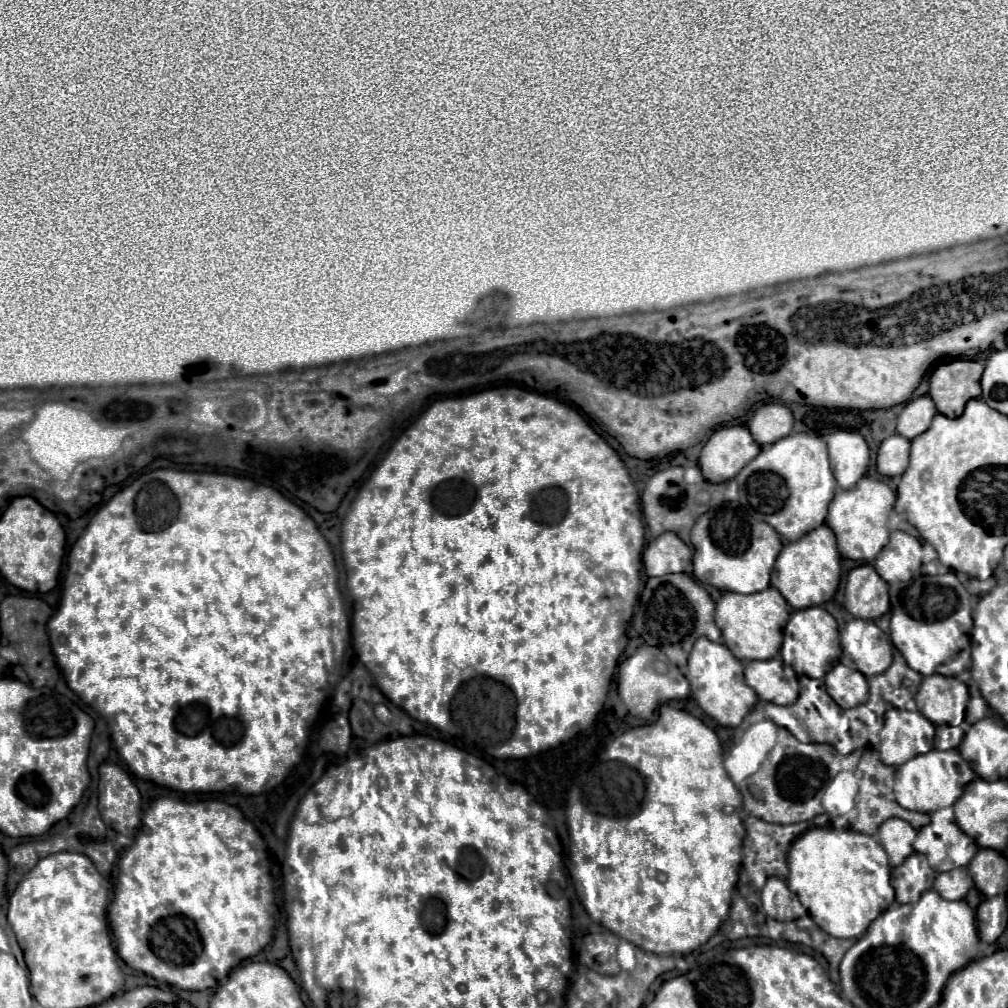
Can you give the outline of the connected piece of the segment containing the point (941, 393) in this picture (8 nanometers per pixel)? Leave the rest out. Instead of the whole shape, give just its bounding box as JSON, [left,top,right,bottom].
[929,359,985,417]

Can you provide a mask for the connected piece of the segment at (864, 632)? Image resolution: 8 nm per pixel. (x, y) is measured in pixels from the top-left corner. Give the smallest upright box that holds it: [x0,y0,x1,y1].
[839,619,893,677]

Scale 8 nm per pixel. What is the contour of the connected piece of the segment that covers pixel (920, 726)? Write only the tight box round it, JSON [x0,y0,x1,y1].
[881,709,935,765]

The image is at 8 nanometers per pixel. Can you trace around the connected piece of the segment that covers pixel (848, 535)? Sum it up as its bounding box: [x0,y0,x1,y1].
[827,477,895,563]

